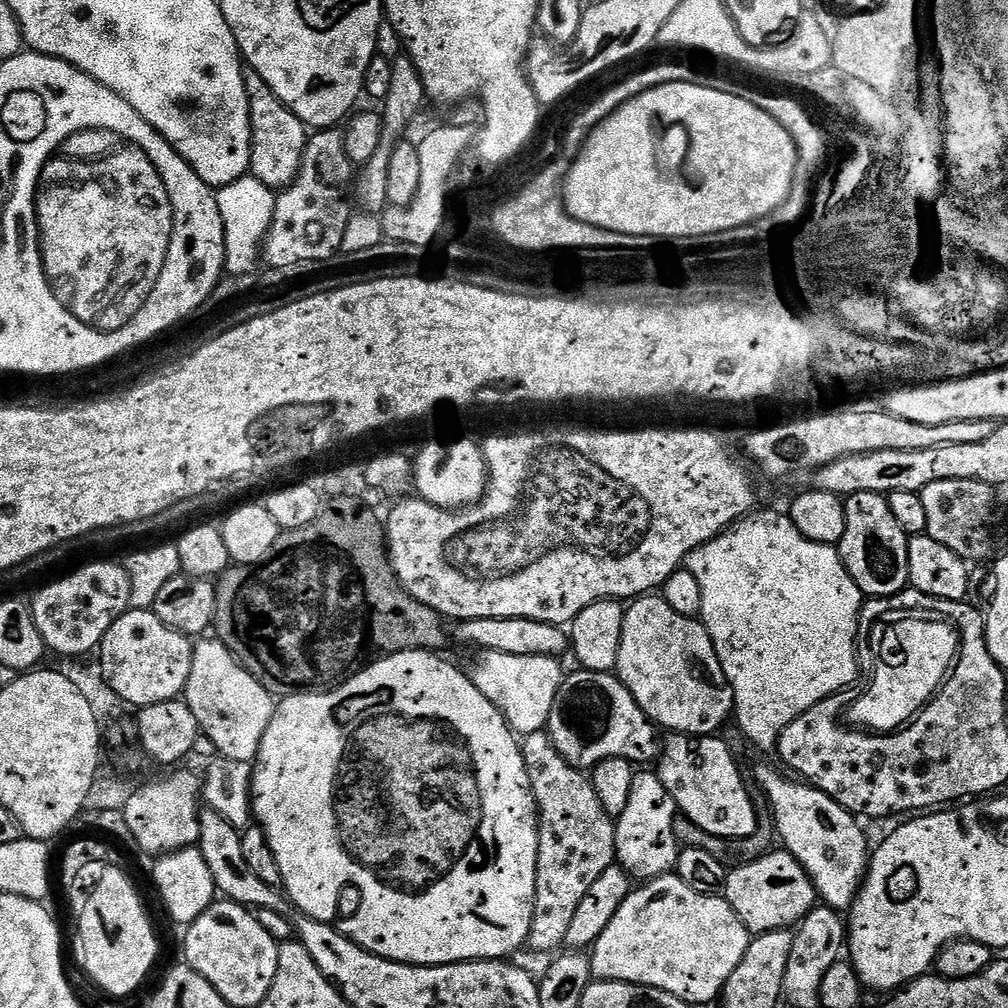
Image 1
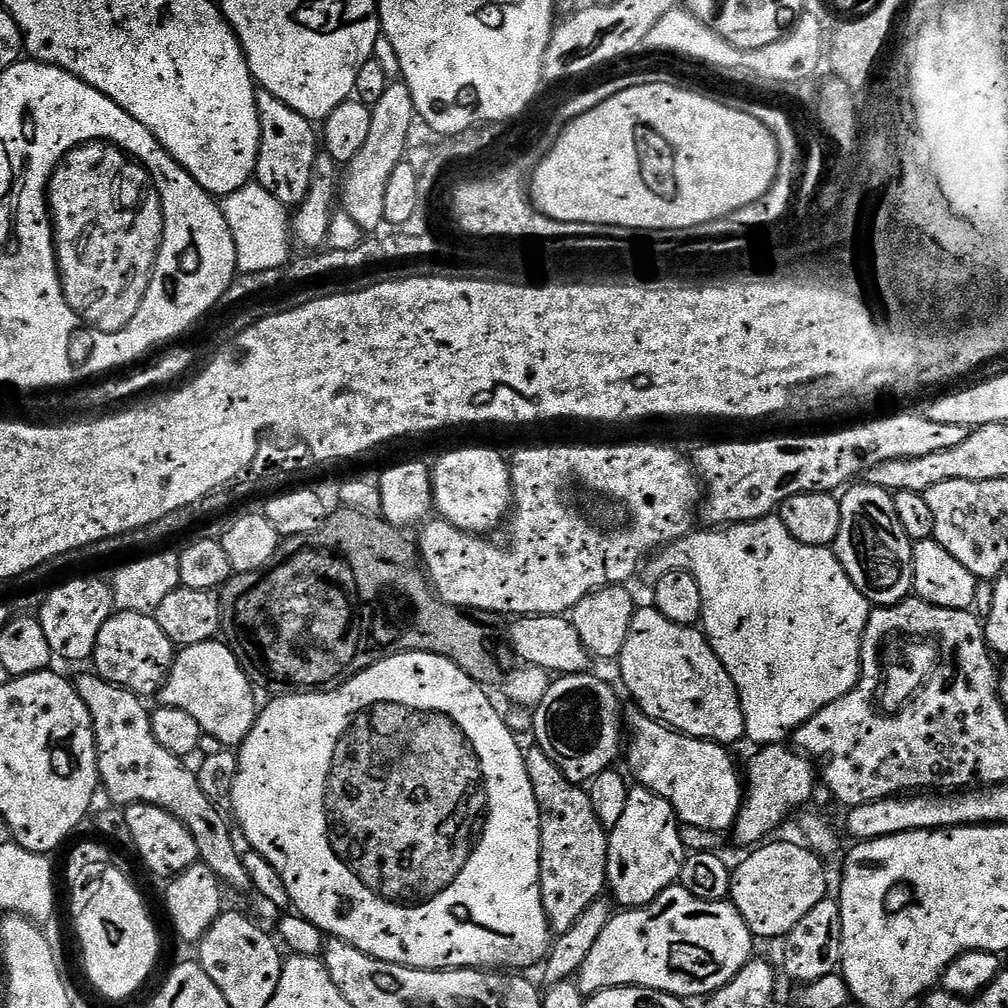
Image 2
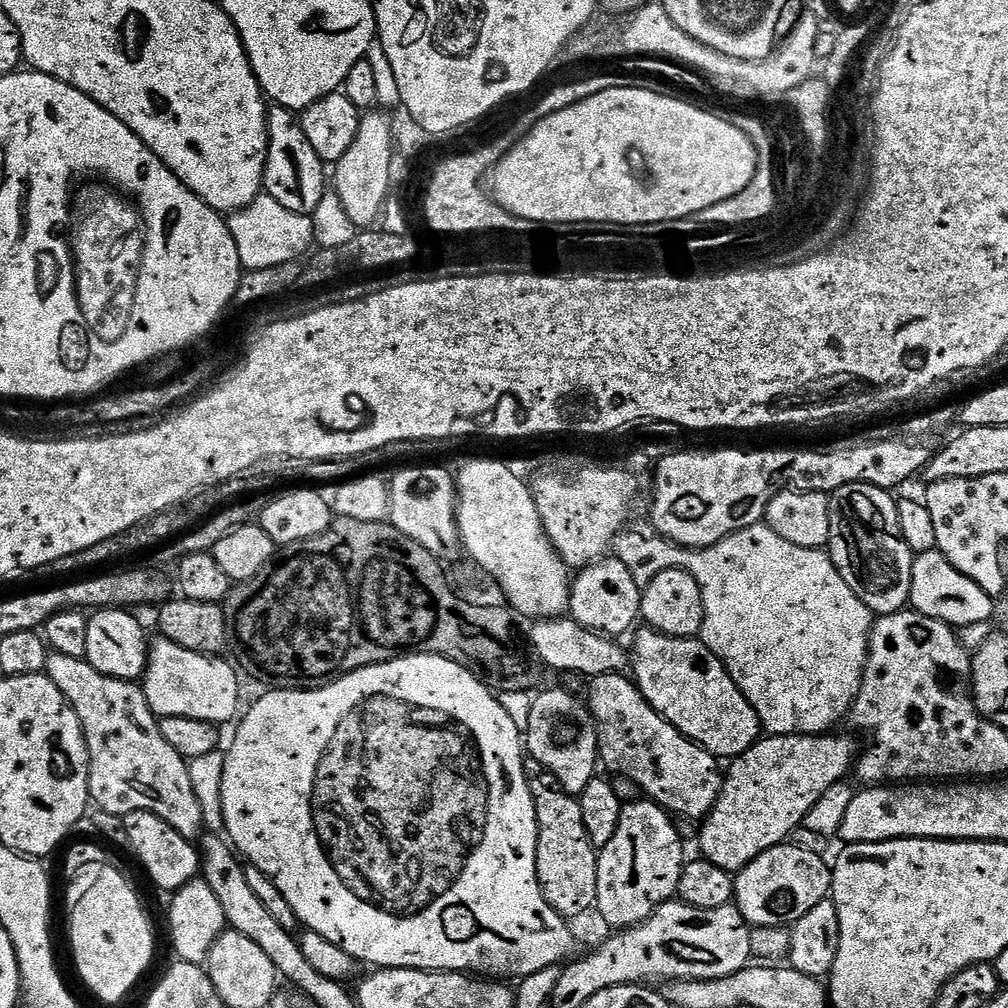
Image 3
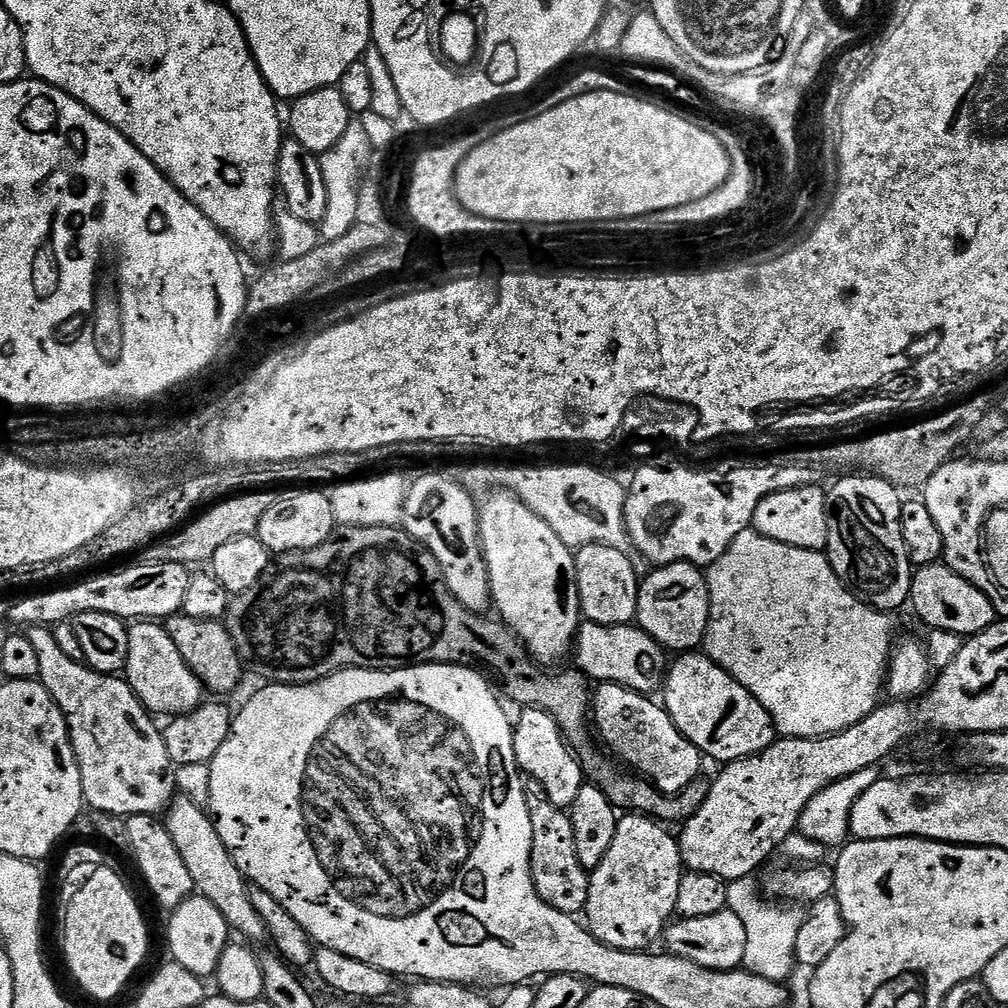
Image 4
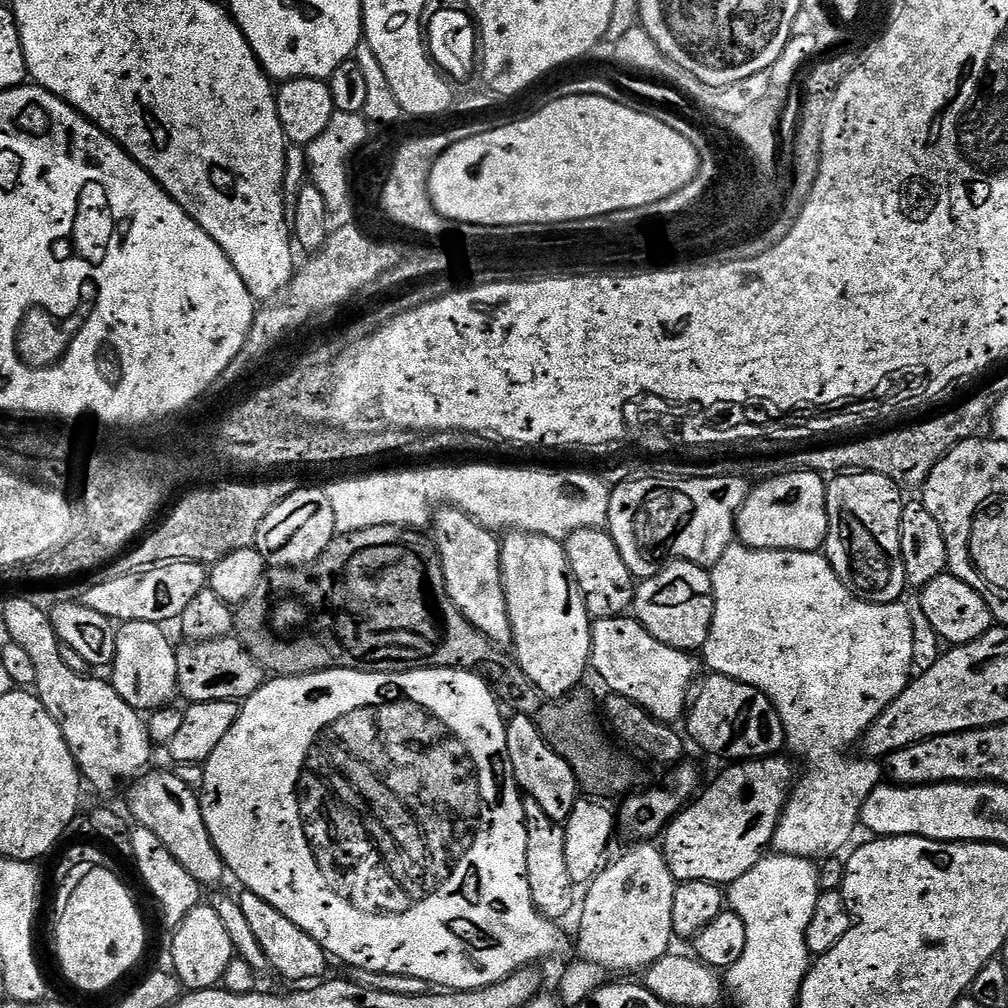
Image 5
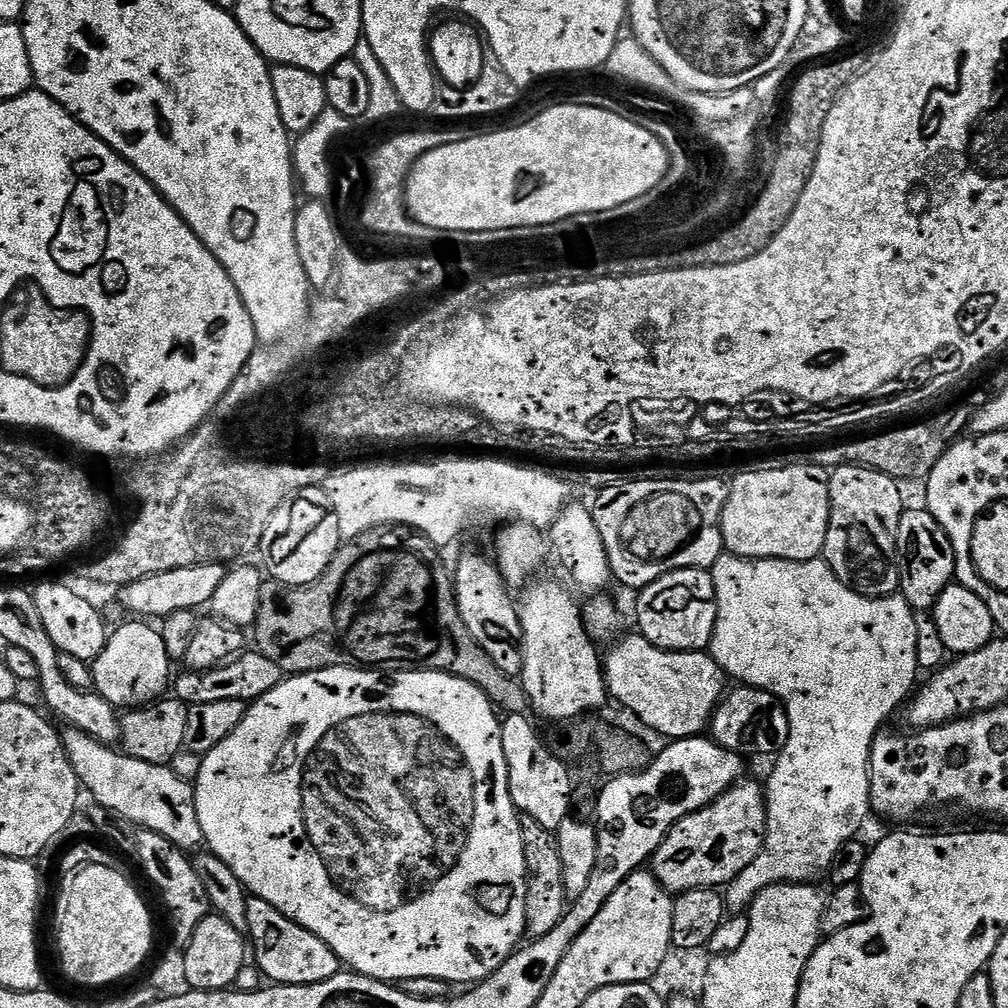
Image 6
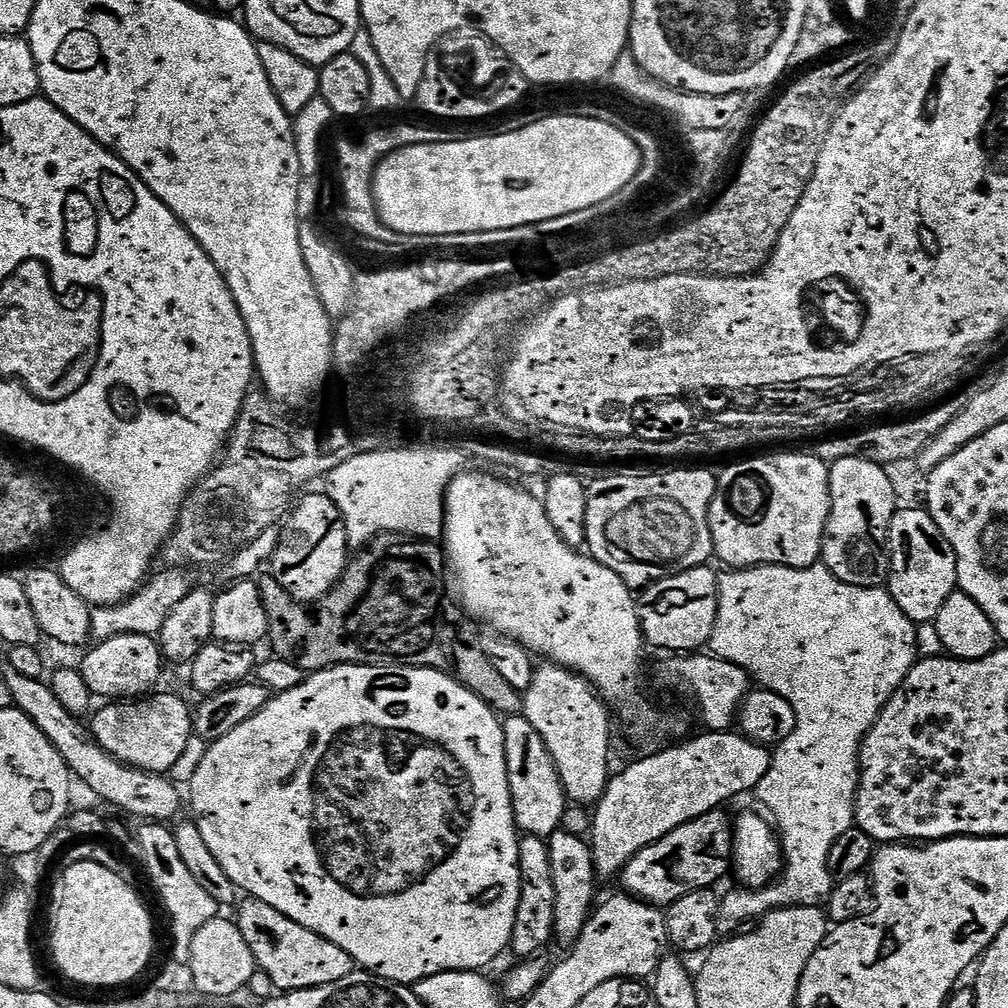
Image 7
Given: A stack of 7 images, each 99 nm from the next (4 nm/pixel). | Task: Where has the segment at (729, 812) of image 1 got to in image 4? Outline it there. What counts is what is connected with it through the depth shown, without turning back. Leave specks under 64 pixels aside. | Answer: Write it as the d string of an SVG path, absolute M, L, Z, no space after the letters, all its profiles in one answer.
M600 684L599 687L595 689L592 698L590 716L594 721L595 731L598 733L602 744L602 739L604 739L605 745L603 744L603 747L605 749L608 747L609 750L607 749L607 751L611 753L617 761L625 760L625 762L628 763L625 765L627 765L629 769L635 770L660 792L664 792L668 796L679 796L682 790L686 790L686 786L690 786L690 784L701 775L700 760L702 761L702 753L684 737L678 730L678 726L674 726L674 722L670 718L668 711L657 703L657 701L655 704L652 699L653 697L651 695L635 692L626 686Z

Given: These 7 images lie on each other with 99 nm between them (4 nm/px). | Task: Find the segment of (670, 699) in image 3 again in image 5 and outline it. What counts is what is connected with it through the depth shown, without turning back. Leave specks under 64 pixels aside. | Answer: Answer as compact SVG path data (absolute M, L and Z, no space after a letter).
M715 674L705 675L704 685L702 683L695 689L694 699L686 712L688 720L688 732L692 740L704 752L712 756L725 756L725 761L739 762L741 760L758 760L766 756L777 755L786 744L786 726L782 718L778 718L778 710L754 686L746 686L737 680L731 680L725 676Z

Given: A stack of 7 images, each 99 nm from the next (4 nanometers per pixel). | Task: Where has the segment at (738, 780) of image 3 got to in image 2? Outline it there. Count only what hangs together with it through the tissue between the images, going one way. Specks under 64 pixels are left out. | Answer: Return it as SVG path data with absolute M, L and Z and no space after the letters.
M769 744L757 752L760 753L748 764L746 795L734 829L737 842L748 844L747 846L756 846L767 841L771 837L768 835L791 814L792 808L802 807L811 798L816 784L818 788L818 772L813 761L795 747Z

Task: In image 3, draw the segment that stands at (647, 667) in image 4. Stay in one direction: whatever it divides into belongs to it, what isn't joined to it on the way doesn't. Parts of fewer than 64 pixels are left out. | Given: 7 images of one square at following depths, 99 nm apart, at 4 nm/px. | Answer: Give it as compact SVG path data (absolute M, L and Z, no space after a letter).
M553 618L536 620L532 628L532 644L530 648L538 657L545 669L553 668L559 674L575 674L580 678L591 678L607 672L624 672L629 667L630 656L619 648L615 639L601 636L599 632L586 630L571 618Z

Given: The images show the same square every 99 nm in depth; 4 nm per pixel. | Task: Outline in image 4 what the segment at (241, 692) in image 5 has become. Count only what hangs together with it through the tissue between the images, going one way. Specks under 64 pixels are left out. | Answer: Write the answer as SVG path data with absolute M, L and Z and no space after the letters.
M183 614L169 616L166 620L170 638L174 646L178 646L178 654L182 654L186 666L209 693L217 692L220 698L234 691L244 676L244 664L240 661L241 649L231 631L222 625L220 620L199 620Z

